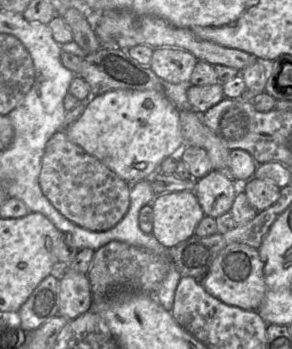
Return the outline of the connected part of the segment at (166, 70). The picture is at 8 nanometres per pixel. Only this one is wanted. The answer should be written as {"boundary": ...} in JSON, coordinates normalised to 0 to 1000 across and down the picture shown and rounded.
{"boundary":[[[606,135],[524,143],[514,195],[551,226],[582,238],[644,235],[678,169],[647,146]]]}

